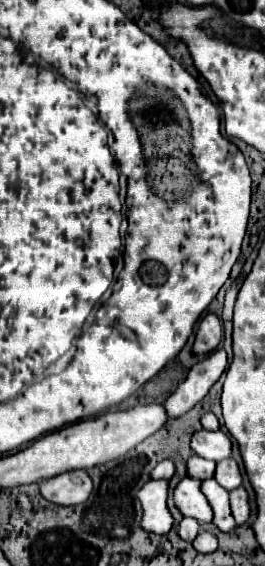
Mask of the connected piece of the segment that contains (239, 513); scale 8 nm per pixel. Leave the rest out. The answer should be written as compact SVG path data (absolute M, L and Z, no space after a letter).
M243 486L235 488L229 492L231 498L231 514L235 518L237 524L245 524L245 520L249 518L249 500L247 500L247 492Z

